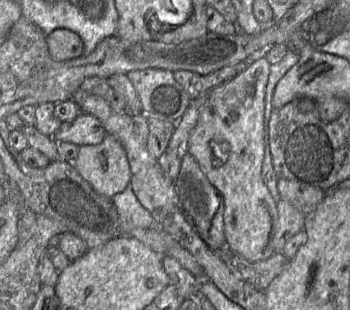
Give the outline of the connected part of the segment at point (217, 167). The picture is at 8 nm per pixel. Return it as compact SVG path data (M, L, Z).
M264 56L249 64L242 73L227 83L211 89L187 142L187 152L196 159L209 182L223 196L225 247L249 261L264 260L275 254L273 237L278 225L277 202L261 178L265 92L270 66Z

